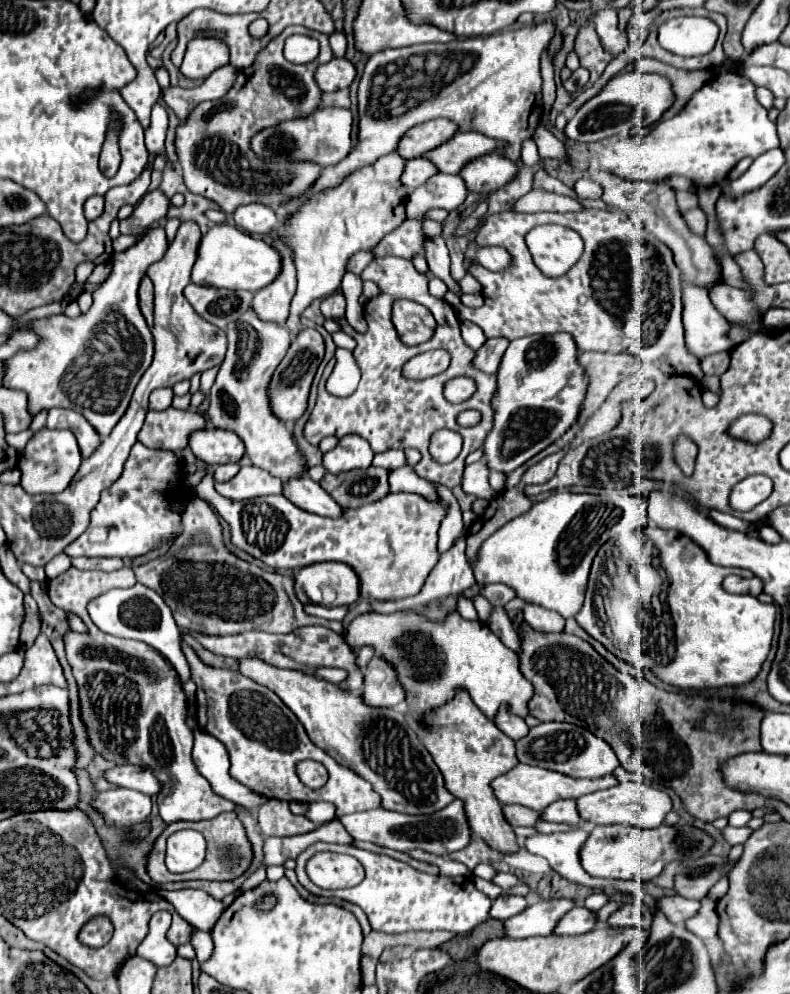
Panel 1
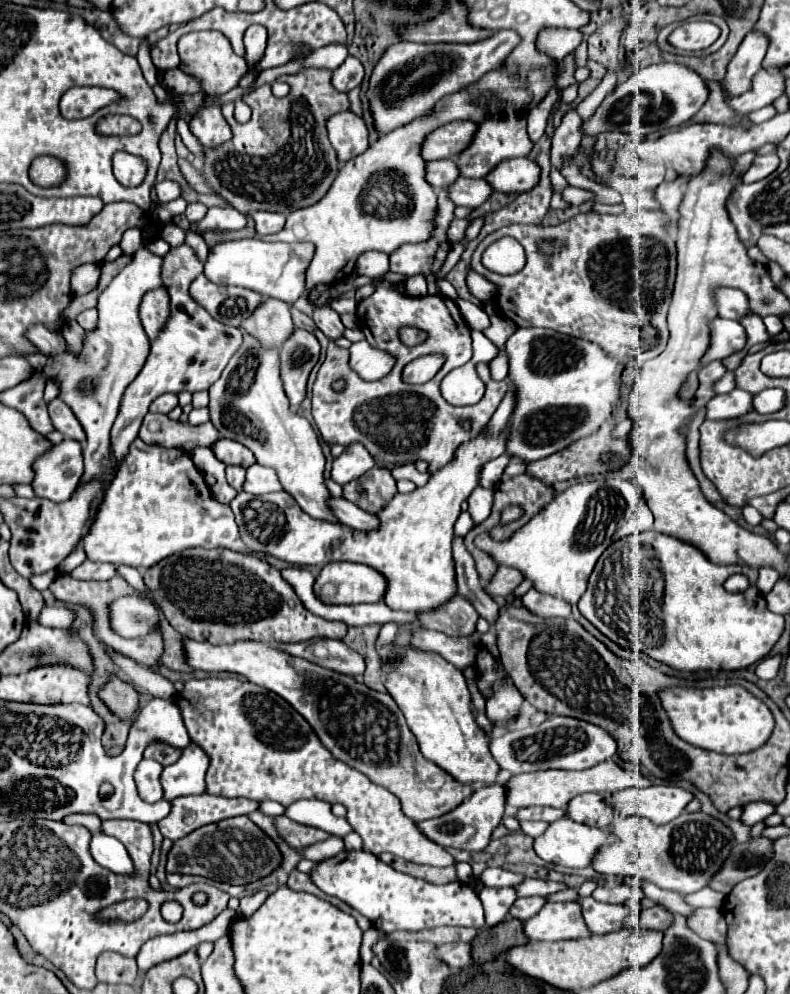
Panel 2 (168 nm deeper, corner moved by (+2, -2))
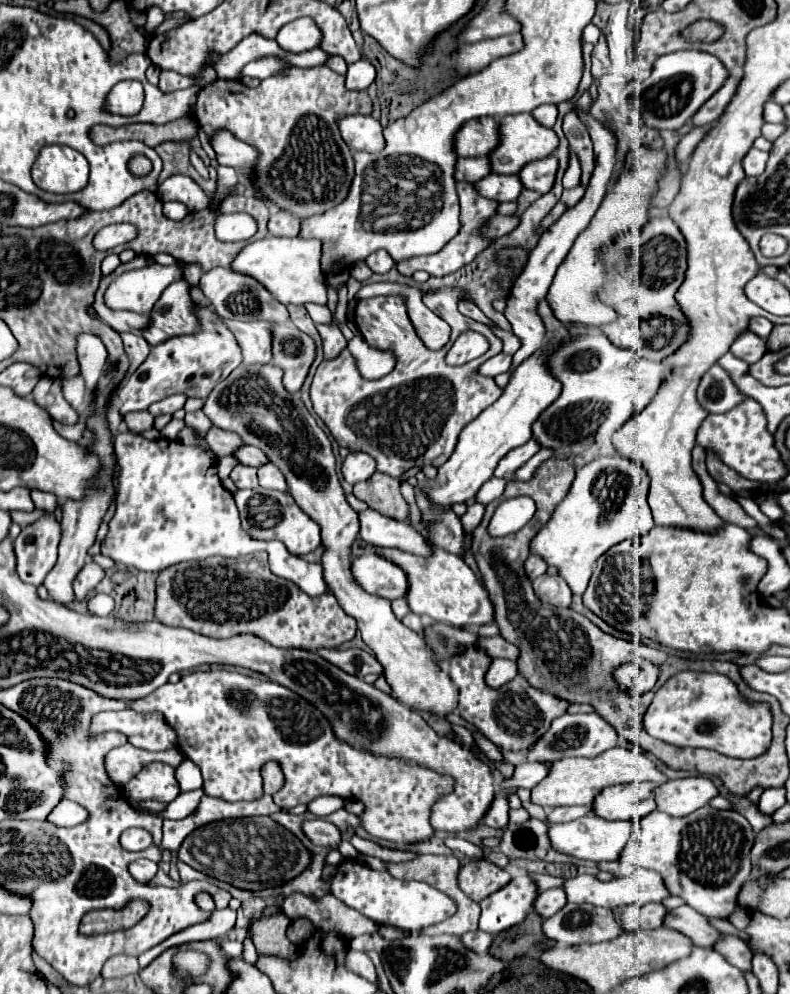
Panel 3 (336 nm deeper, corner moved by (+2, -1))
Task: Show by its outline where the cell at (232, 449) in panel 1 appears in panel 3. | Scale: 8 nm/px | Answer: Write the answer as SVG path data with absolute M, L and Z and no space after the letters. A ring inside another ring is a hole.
M250 445L240 447L234 455L240 459L240 463L250 465L250 467L262 467L264 463L270 461L270 459L266 457L266 453L262 453L262 449L258 449L258 447L250 447Z

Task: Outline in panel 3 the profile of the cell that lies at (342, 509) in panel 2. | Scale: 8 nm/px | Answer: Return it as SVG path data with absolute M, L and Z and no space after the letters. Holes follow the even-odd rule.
M366 509L358 515L360 537L366 543L382 549L400 549L420 557L430 557L434 553L434 547L428 543L428 539L406 521L394 521L374 509Z

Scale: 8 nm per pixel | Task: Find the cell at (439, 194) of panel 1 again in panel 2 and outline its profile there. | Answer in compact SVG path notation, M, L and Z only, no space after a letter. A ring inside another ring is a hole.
M458 178L448 186L450 200L456 206L466 206L466 208L476 208L482 202L488 200L492 194L492 188L484 180L472 180L472 178Z

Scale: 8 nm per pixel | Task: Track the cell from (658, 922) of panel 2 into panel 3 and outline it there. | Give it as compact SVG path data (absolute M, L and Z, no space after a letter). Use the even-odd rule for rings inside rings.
M688 905L670 911L664 925L688 935L696 945L704 945L706 949L714 949L714 945L722 937L722 933L710 925L706 915L698 913L696 909L688 907Z

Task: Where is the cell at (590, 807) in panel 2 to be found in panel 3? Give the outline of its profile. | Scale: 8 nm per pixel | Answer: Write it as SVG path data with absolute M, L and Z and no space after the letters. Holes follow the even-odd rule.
M624 783L614 785L602 791L600 797L594 799L594 813L606 819L628 819L636 821L646 817L656 809L654 801L654 783Z

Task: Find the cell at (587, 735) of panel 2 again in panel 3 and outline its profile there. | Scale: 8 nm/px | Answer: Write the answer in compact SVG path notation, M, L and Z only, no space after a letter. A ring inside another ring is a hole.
M566 713L552 721L552 727L548 729L548 733L526 755L528 755L528 761L554 763L564 757L596 757L616 745L618 745L616 729L610 723L606 723L598 713L578 713L578 715Z

